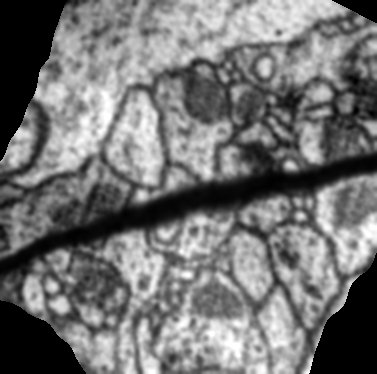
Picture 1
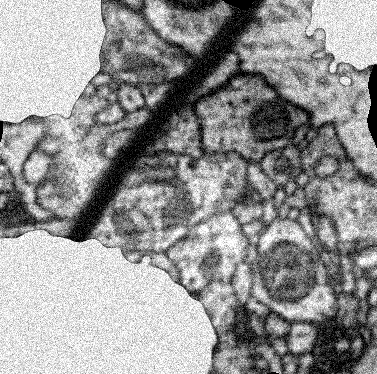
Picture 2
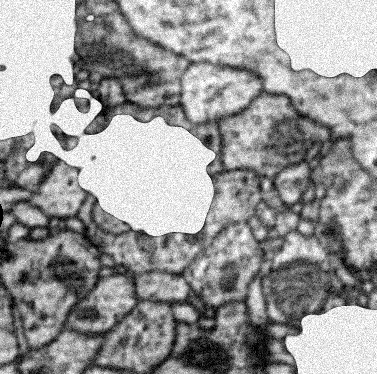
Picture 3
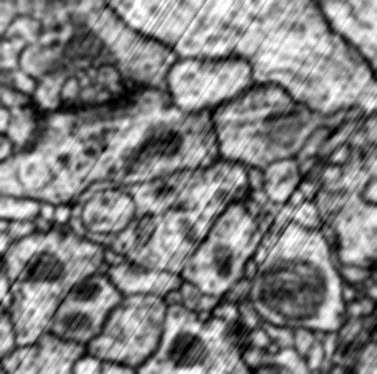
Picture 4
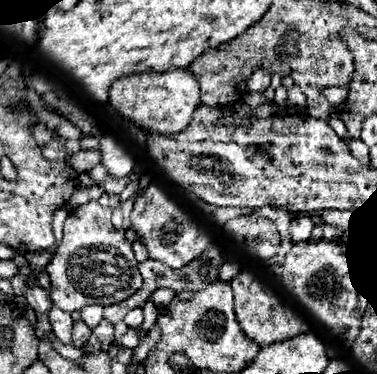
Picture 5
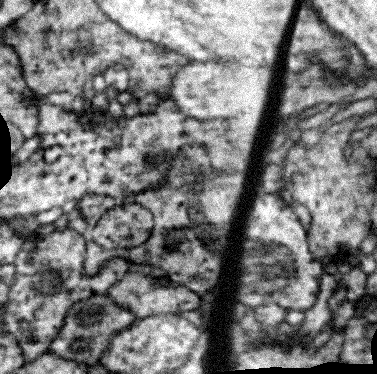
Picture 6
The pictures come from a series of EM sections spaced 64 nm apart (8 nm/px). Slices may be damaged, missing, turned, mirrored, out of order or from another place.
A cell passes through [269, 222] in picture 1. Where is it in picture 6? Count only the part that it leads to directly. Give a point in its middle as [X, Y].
[147, 296]

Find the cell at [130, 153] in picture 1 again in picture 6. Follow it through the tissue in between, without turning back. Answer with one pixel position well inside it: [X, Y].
[210, 90]

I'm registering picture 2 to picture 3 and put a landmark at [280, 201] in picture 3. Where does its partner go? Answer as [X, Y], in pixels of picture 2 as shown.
[263, 182]

